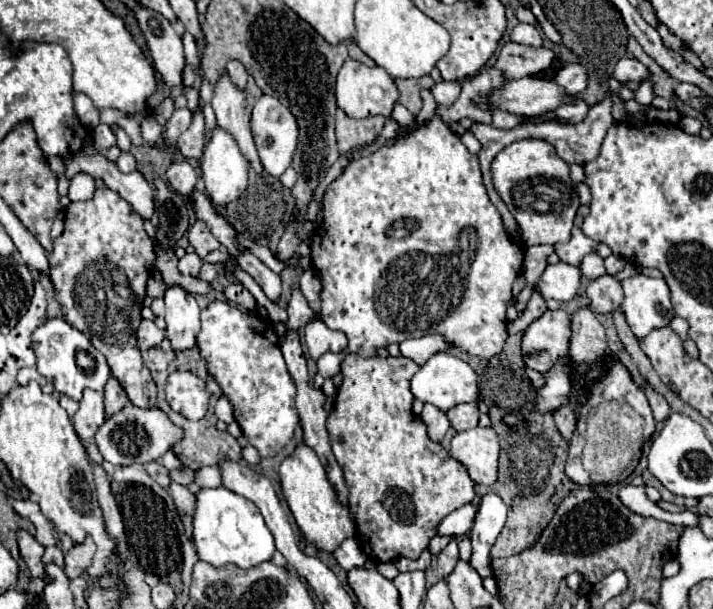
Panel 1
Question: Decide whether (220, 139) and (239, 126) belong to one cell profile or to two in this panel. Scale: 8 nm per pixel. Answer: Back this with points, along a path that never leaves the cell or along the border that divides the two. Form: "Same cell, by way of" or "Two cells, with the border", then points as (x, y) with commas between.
Two cells, with the border (216, 124), (228, 130), (230, 134), (233, 134), (233, 137), (236, 138), (237, 143), (240, 145), (241, 153), (244, 153), (245, 156)

